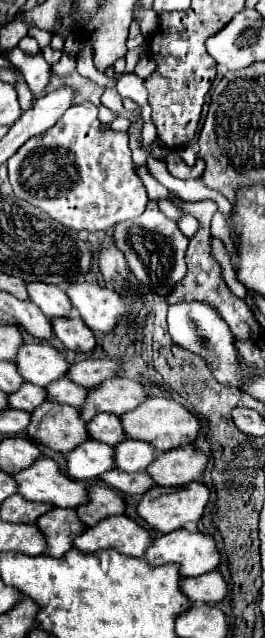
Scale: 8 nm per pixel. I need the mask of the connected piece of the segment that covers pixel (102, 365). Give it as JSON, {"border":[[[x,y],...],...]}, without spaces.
{"border":[[[82,360],[72,364],[68,370],[68,378],[80,386],[96,388],[108,378],[116,378],[122,370],[122,364],[116,360]]]}

